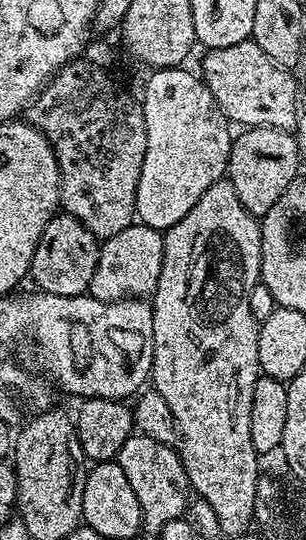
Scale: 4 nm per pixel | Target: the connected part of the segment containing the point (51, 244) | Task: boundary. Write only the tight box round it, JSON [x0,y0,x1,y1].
[30,212,100,296]

